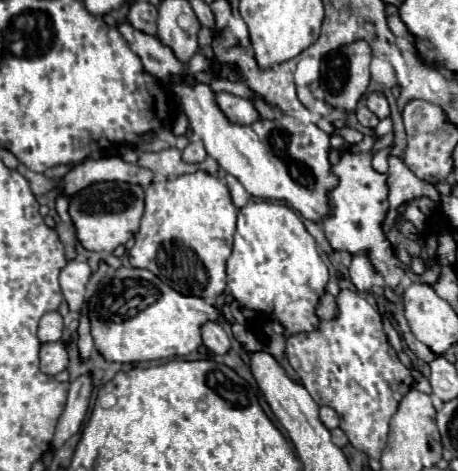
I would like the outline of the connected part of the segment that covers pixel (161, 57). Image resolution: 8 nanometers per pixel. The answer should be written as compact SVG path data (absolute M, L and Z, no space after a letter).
M120 23L118 31L130 43L132 51L142 59L144 69L158 81L168 83L190 121L192 133L204 141L206 153L216 159L226 173L234 175L252 197L286 201L306 219L318 223L322 221L322 217L328 213L326 193L336 185L336 175L332 173L332 165L328 161L330 137L322 129L318 129L314 123L304 125L290 115L276 115L274 121L262 119L252 123L252 127L232 123L218 107L210 85L196 83L194 75L188 73L188 65L182 63L156 35L142 33L130 23Z

